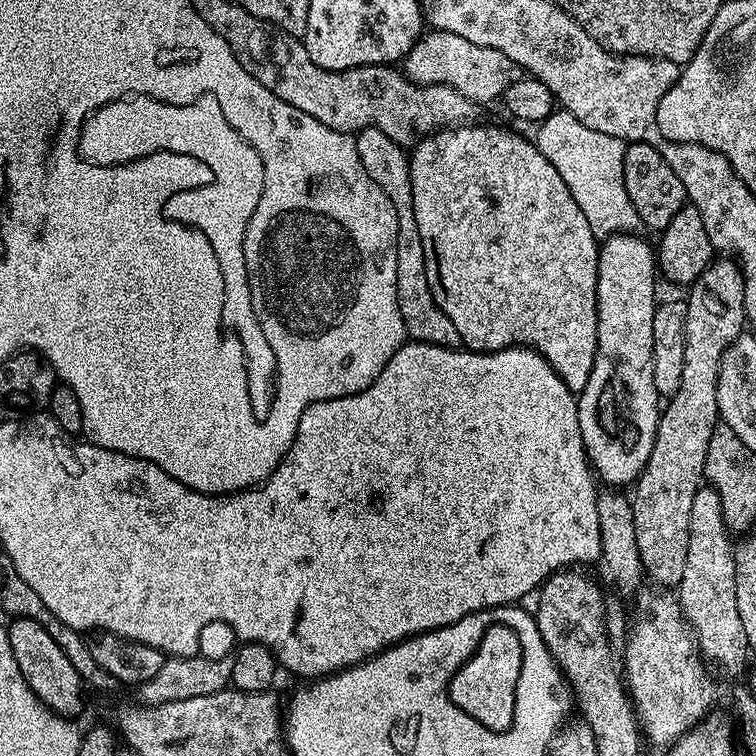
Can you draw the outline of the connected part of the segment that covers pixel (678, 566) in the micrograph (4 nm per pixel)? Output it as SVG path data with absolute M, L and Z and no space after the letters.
M716 258L709 264L708 269L694 281L687 289L686 303L686 358L682 358L682 382L678 386L678 390L663 405L660 413L660 421L656 427L656 437L654 438L654 446L650 458L646 462L646 466L642 470L642 474L634 485L634 491L631 493L632 513L634 514L634 534L638 537L638 554L642 558L642 566L644 567L644 575L653 585L659 586L664 590L679 589L682 582L682 573L686 567L686 546L690 546L690 510L694 506L694 494L702 486L704 480L704 463L706 462L706 450L710 446L710 434L714 434L716 425L720 420L720 411L718 410L718 372L720 363L722 362L722 354L726 354L734 341L745 331L746 317L744 315L744 275L740 272L739 263L732 258Z

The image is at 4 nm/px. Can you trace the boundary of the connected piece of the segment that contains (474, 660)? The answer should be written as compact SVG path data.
M492 623L481 633L475 654L452 676L448 696L483 729L504 732L512 726L521 666L522 646L517 634L505 624Z

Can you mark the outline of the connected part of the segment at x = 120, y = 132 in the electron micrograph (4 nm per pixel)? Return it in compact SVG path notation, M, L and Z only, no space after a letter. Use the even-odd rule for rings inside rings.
M129 94L122 100L111 100L104 104L102 110L102 122L106 126L102 128L106 132L106 142L102 144L102 160L108 160L106 167L112 164L129 164L143 156L149 156L155 152L177 152L178 154L190 154L190 158L198 158L206 162L212 171L212 182L201 188L186 190L174 194L164 207L164 217L176 224L185 224L187 228L197 228L206 238L210 238L210 246L214 246L214 255L218 257L218 267L222 269L222 286L224 297L222 298L222 322L225 329L231 335L242 342L242 354L246 362L246 386L250 390L250 410L254 410L254 418L264 420L266 414L270 414L272 400L276 396L276 359L274 350L270 350L270 342L258 326L258 314L254 314L254 302L250 298L250 278L246 274L246 258L244 257L244 239L246 238L246 226L254 214L254 206L258 206L258 198L262 198L262 186L264 185L264 171L262 170L262 158L249 146L226 122L222 114L222 106L218 106L218 98L213 96L199 96L188 104L167 104L161 100L155 100L153 96L138 96Z

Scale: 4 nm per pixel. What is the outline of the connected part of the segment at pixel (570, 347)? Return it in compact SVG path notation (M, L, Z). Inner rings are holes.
M469 122L451 130L437 130L430 136L418 141L411 149L408 158L410 170L410 186L414 194L414 218L418 222L418 234L422 238L422 254L426 258L426 282L430 282L430 294L434 294L434 302L454 322L454 330L458 330L460 344L473 352L497 352L503 348L523 346L537 352L562 378L562 382L574 394L579 394L590 382L590 370L594 366L596 353L596 335L598 334L598 310L596 309L596 291L598 290L598 258L600 244L598 237L590 230L590 222L586 222L586 214L578 210L578 202L570 194L566 182L562 182L562 174L554 170L550 158L538 150L531 139L519 136L508 128L491 128L481 122Z

